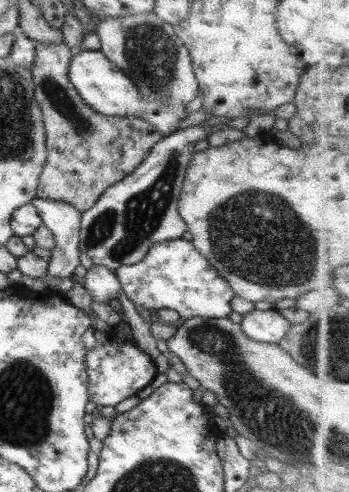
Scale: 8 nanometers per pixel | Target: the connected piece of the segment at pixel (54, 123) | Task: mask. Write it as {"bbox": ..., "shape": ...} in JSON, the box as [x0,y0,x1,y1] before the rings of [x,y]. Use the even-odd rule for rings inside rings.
{"bbox":[30,43,161,213],"shape":[[[38,43],[34,45],[34,63],[30,67],[34,100],[42,111],[42,126],[45,135],[46,160],[38,176],[35,197],[70,203],[81,213],[90,209],[92,203],[102,195],[104,189],[118,183],[122,177],[135,170],[148,155],[150,147],[160,141],[161,136],[150,123],[136,117],[103,116],[88,107],[72,87],[66,71],[73,51],[64,43]]]}

